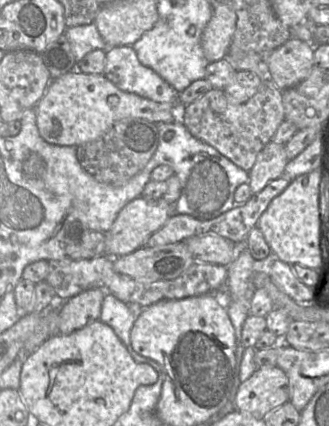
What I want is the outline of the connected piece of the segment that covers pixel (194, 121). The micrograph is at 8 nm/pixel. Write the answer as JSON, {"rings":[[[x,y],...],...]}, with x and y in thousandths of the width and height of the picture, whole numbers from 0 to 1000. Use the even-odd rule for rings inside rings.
{"rings":[[[818,181],[799,183],[769,228],[726,246],[696,242],[678,209],[647,207],[562,249],[556,289],[593,324],[650,345],[717,390],[757,404],[784,359],[827,329],[860,282],[857,214]]]}

